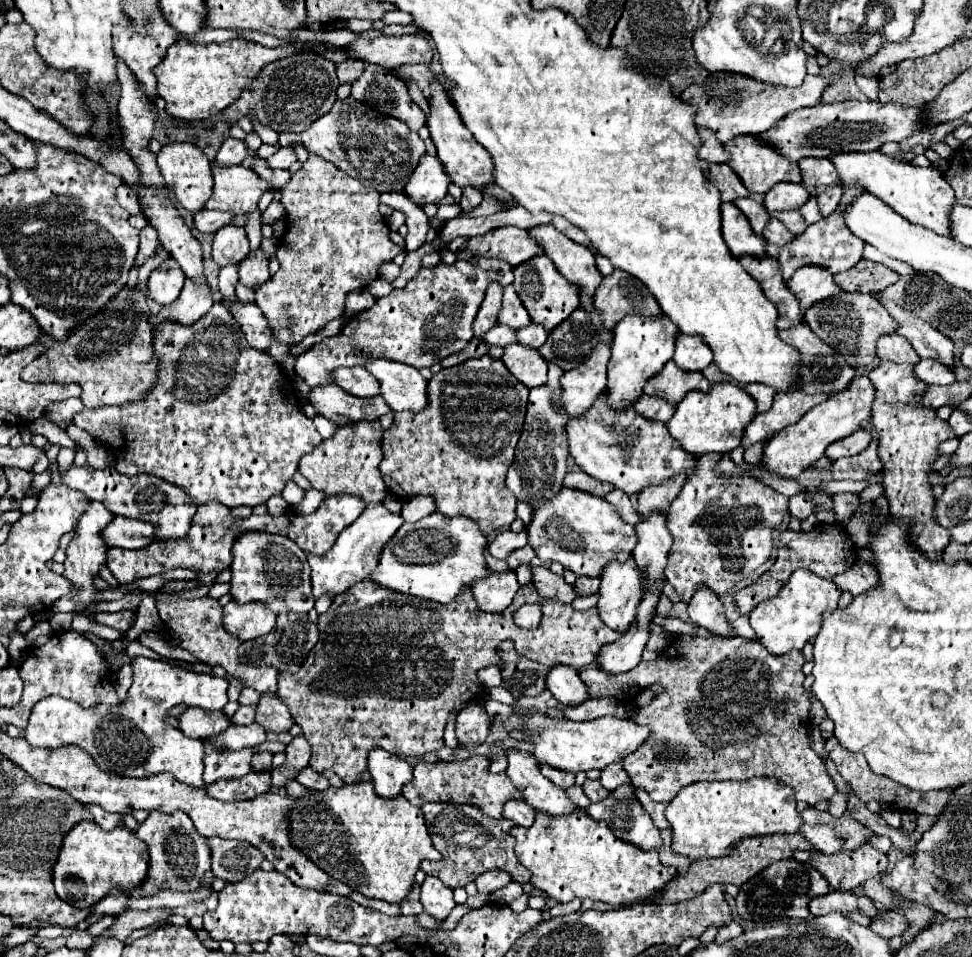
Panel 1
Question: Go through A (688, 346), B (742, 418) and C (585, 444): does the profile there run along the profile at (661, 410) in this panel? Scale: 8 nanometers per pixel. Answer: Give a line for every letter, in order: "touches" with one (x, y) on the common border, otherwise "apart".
A: apart
B: touches (673, 413)
C: touches (647, 417)

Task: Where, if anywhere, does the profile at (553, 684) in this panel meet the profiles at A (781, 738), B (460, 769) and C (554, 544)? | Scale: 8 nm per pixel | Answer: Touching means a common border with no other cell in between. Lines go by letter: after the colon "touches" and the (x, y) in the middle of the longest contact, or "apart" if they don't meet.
A: touches (583, 683)
B: apart
C: apart

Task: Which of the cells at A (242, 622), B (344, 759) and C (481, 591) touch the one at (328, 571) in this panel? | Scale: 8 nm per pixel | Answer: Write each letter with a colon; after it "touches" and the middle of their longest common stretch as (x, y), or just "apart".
A: apart
B: touches (350, 587)
C: apart

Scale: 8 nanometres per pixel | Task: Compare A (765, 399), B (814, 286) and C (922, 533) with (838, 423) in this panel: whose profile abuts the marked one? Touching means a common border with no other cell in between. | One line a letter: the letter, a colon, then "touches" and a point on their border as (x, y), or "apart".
A: apart
B: apart
C: touches (875, 395)

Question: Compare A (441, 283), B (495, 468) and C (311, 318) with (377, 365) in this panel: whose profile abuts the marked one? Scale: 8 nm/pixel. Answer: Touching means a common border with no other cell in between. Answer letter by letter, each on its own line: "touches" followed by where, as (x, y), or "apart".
A: touches (392, 360)
B: touches (423, 406)
C: apart

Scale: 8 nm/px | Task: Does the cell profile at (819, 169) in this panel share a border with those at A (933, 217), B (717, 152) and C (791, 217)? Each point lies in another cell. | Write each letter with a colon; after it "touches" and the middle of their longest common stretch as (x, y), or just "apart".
A: touches (835, 168)
B: apart
C: apart

